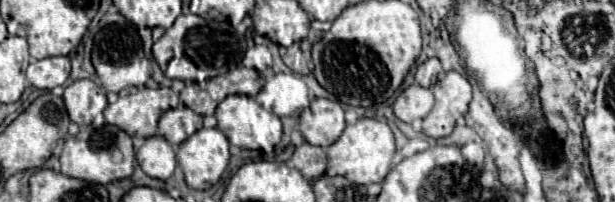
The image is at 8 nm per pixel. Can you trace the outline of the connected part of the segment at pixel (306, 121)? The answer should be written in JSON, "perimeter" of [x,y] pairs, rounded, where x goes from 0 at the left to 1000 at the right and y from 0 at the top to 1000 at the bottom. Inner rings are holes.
{"perimeter":[[[512,485],[502,535],[489,554],[486,644],[502,713],[525,733],[538,723],[561,634],[561,554],[551,505],[532,485]]]}

